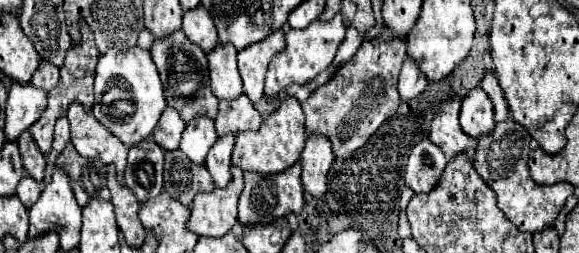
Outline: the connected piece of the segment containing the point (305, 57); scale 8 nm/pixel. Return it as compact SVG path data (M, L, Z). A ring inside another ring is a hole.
M333 18L333 22L311 22L305 30L289 30L287 34L287 46L273 62L269 64L269 74L265 82L265 96L267 102L273 102L281 92L285 92L291 84L307 86L315 80L319 72L323 72L335 58L335 52L339 44L345 38L345 26L341 18Z

